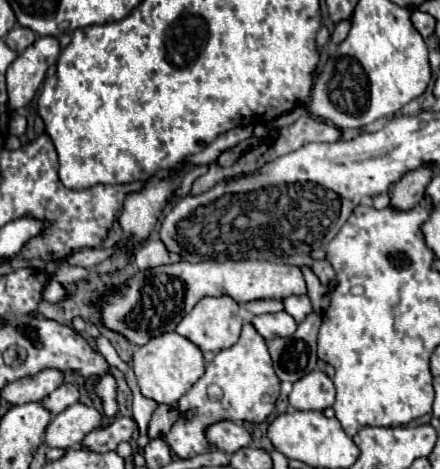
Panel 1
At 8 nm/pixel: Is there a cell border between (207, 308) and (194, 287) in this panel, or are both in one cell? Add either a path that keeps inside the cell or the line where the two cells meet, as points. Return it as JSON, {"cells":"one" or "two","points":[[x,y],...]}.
{"cells":"two","points":[[175,332],[178,323],[202,299],[220,298],[228,295],[228,297],[232,297],[241,306]]}

